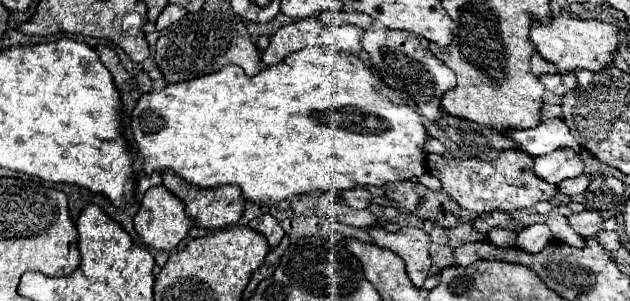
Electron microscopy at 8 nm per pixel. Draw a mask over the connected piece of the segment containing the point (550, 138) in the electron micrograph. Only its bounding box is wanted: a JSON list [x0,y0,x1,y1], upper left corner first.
[506,118,586,156]

